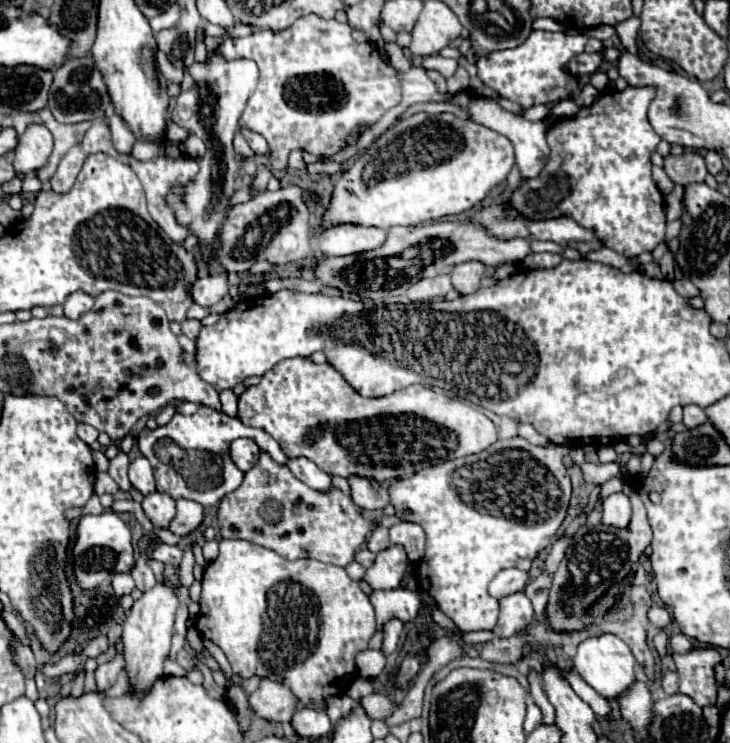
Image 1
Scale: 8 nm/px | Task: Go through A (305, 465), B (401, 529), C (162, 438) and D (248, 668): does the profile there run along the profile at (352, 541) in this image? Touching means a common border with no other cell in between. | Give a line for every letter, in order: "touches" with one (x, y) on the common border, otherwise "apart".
A: touches (303, 481)
B: apart
C: touches (272, 458)
D: touches (282, 555)

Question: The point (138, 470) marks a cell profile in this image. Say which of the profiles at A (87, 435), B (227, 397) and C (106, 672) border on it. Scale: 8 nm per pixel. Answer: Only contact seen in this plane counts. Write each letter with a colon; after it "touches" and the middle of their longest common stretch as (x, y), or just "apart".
A: apart
B: apart
C: apart

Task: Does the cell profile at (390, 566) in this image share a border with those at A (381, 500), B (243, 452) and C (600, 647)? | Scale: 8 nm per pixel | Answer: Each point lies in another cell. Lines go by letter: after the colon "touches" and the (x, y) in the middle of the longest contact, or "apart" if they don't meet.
A: apart
B: apart
C: apart

